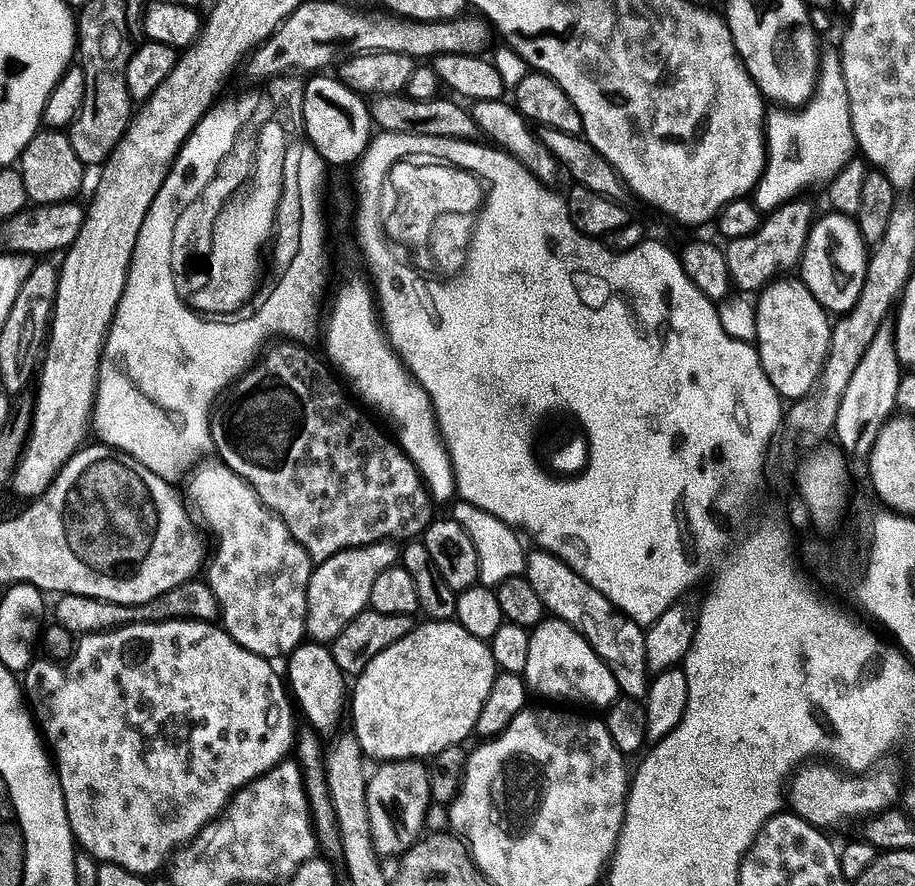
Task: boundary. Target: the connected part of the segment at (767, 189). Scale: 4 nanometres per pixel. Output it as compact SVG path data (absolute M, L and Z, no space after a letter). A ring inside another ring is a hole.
M828 98L823 99L820 104L828 104L828 108L812 108L808 116L796 110L796 120L788 120L788 116L776 116L776 120L766 120L768 163L764 165L760 185L754 193L757 208L775 210L782 207L793 198L799 197L803 193L800 191L811 180L833 181L857 155L850 106ZM832 104L836 104L836 108L832 108Z

